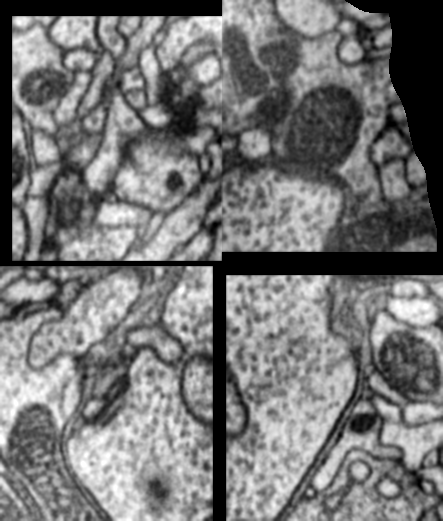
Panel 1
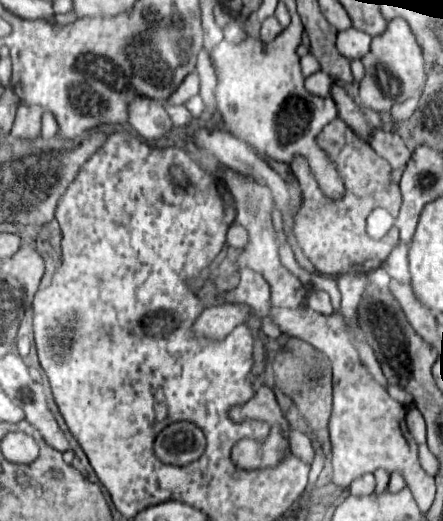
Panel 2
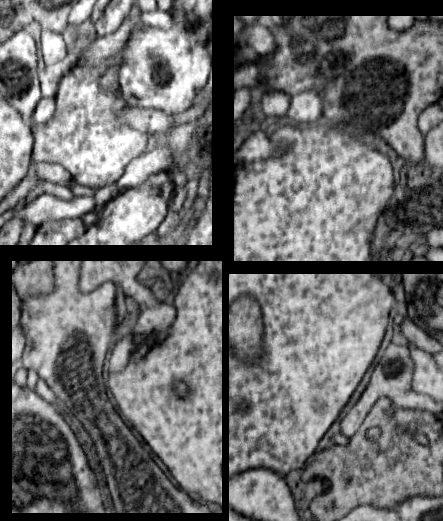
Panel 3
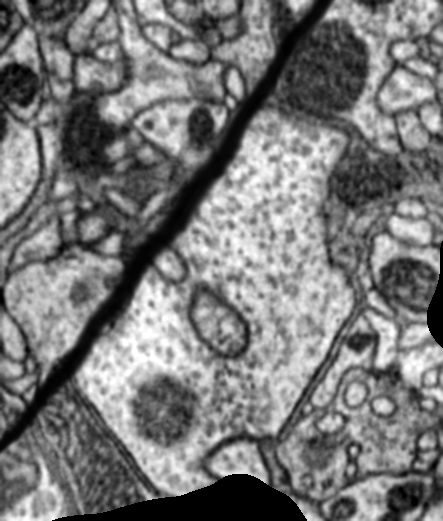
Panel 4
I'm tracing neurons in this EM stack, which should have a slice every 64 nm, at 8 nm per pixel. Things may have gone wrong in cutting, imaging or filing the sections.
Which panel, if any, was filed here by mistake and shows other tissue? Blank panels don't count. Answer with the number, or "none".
none

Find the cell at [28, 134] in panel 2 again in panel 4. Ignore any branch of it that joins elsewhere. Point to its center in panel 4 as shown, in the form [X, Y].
[411, 136]

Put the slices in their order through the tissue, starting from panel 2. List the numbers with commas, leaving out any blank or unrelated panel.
2, 3, 1, 4

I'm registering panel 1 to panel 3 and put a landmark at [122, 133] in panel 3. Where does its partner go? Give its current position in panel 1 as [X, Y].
[115, 225]

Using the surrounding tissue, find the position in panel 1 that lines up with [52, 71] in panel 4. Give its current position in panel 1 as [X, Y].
[38, 147]

